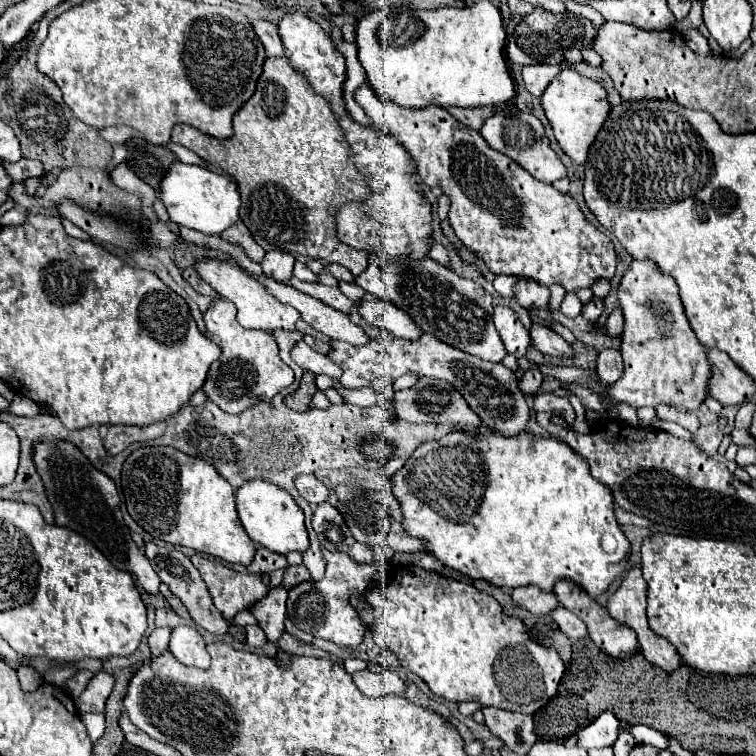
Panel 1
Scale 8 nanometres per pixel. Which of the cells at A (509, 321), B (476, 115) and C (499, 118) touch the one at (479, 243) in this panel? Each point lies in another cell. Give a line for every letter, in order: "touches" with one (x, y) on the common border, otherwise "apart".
A: apart
B: touches (461, 123)
C: touches (512, 159)

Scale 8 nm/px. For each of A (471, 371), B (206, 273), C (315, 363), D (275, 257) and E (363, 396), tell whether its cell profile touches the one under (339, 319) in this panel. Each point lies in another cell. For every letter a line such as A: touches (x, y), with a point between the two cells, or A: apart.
A: touches (351, 343)
B: touches (277, 297)
C: apart
D: touches (275, 279)
E: apart

